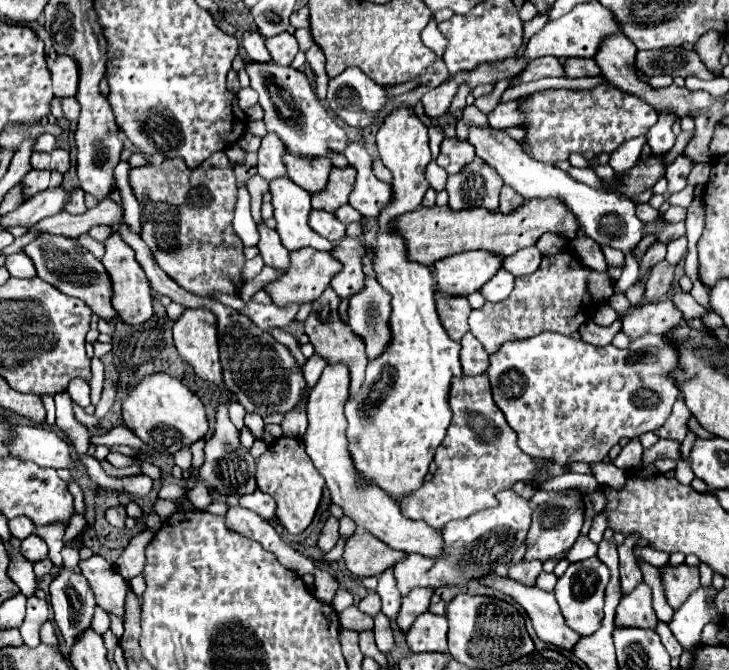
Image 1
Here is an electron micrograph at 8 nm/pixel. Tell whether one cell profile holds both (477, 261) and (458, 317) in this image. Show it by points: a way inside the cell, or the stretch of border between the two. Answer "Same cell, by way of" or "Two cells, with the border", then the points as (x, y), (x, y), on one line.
Two cells, with the border (436, 288), (440, 289), (440, 292), (443, 292), (445, 295), (467, 297)

